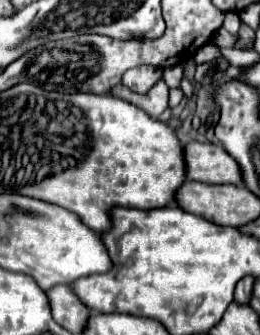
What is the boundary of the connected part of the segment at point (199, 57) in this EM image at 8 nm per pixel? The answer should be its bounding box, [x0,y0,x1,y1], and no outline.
[195,42,221,64]

